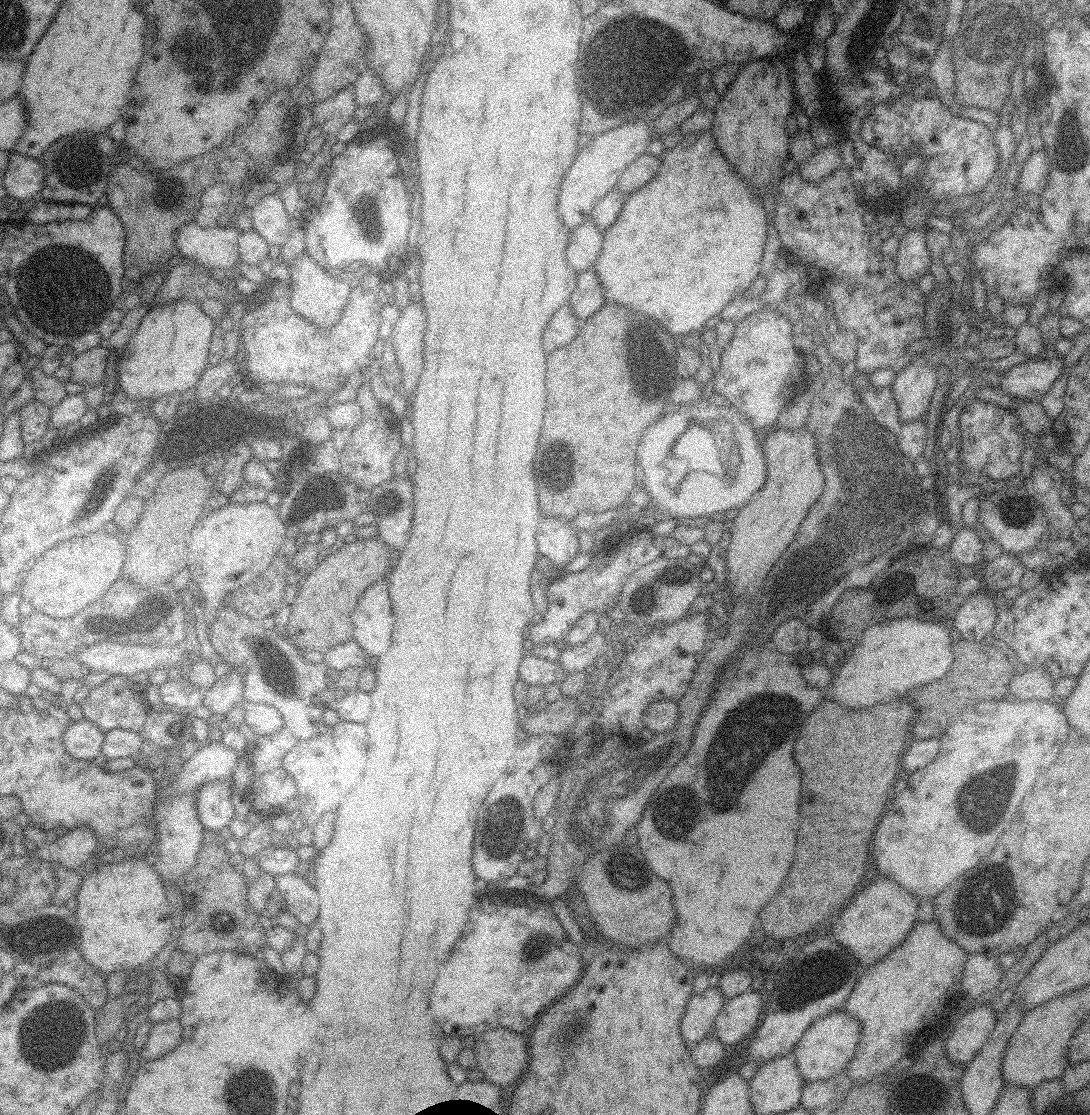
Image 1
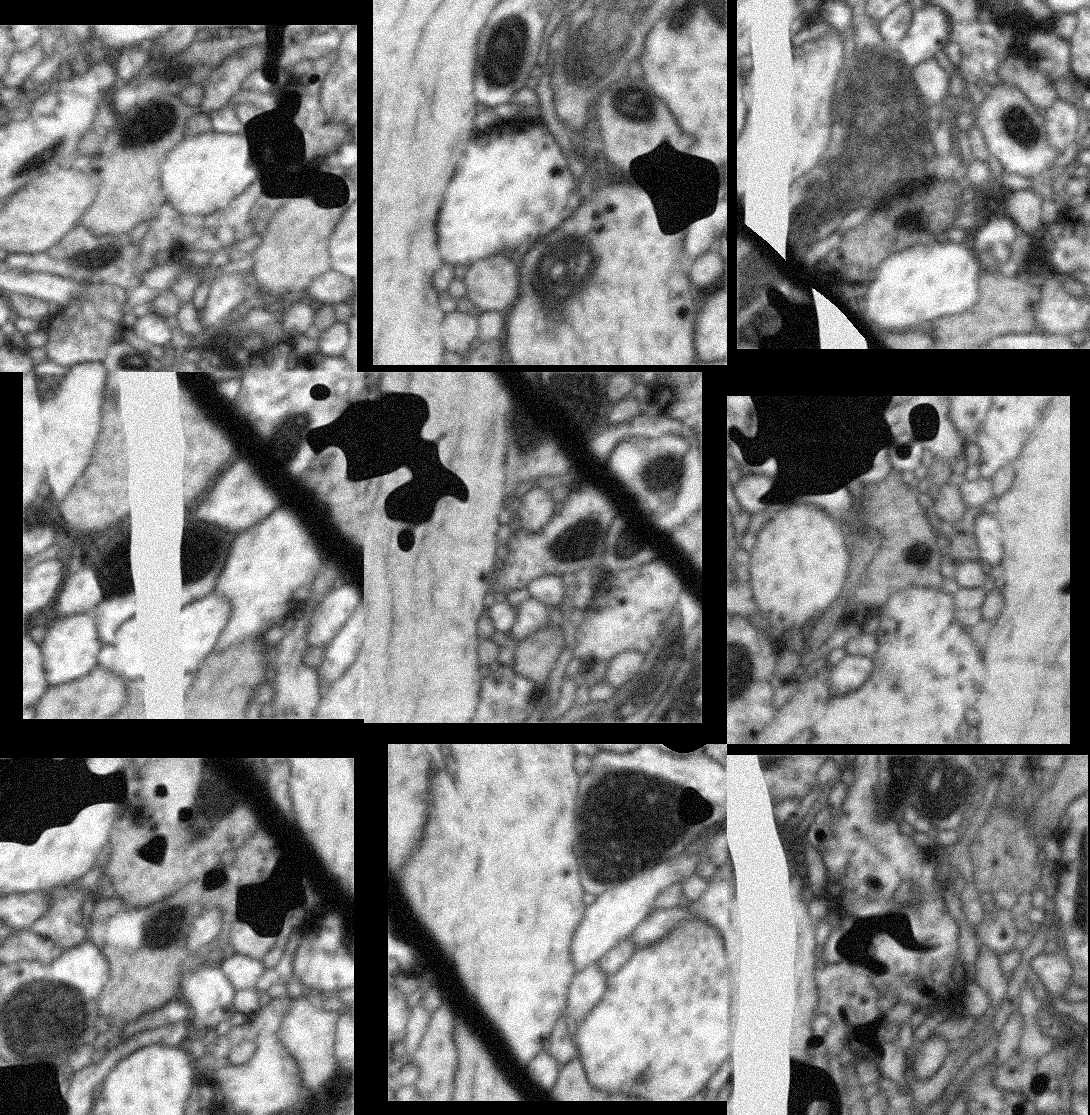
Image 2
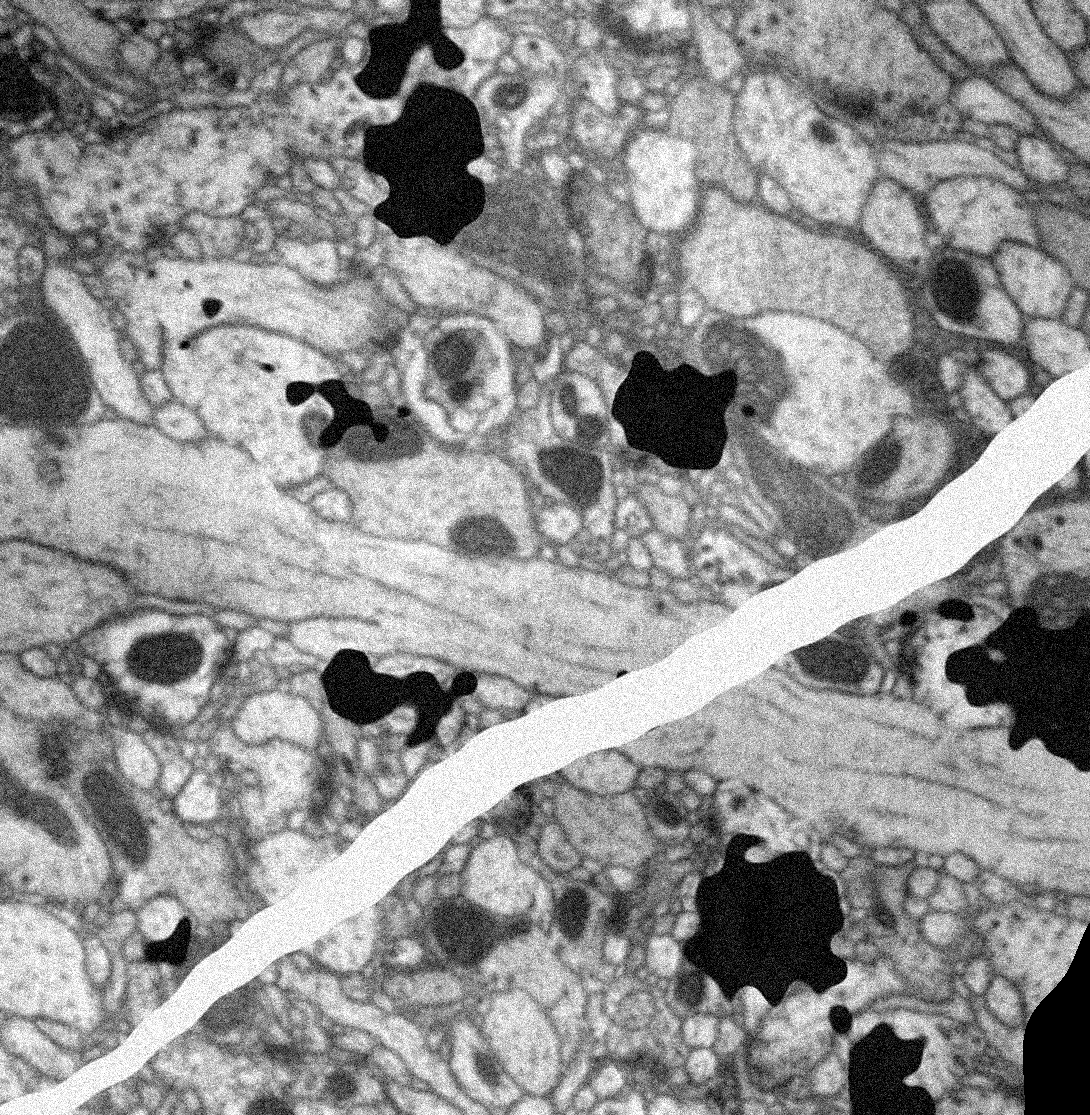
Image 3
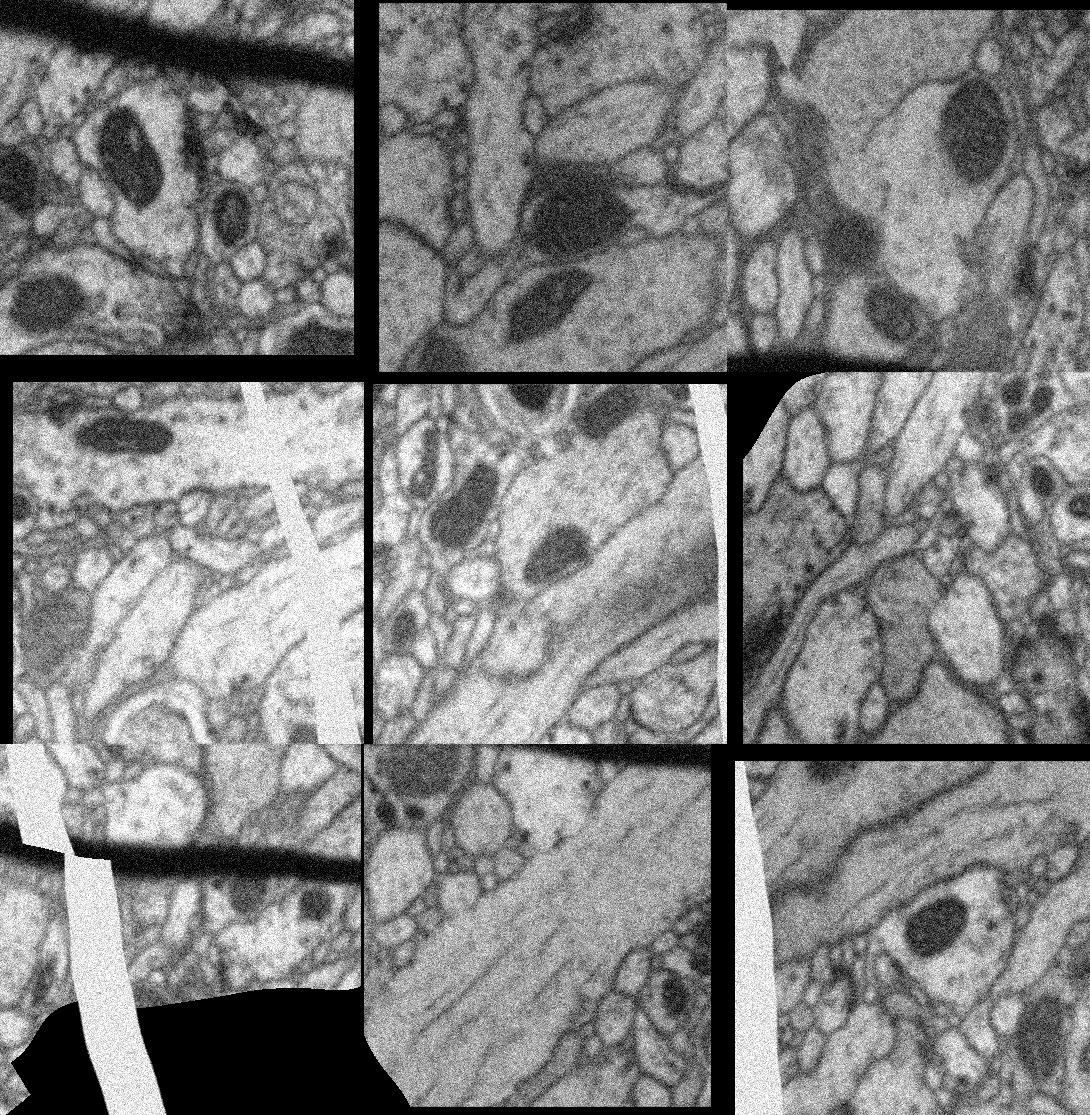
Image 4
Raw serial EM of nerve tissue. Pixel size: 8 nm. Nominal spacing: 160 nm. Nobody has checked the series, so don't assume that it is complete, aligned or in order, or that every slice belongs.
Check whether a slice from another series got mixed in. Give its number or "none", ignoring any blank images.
none

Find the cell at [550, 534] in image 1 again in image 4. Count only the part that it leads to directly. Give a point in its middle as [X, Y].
[480, 578]

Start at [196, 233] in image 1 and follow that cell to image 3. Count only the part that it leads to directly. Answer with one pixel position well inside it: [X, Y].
[199, 802]

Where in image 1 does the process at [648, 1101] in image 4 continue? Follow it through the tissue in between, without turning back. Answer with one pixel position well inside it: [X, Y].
[166, 1036]

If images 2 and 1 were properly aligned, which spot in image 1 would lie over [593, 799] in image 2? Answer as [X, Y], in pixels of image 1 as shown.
[597, 40]

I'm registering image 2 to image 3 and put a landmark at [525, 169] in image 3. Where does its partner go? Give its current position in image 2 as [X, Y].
[935, 137]

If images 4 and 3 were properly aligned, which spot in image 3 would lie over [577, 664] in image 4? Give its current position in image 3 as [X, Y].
[505, 646]

